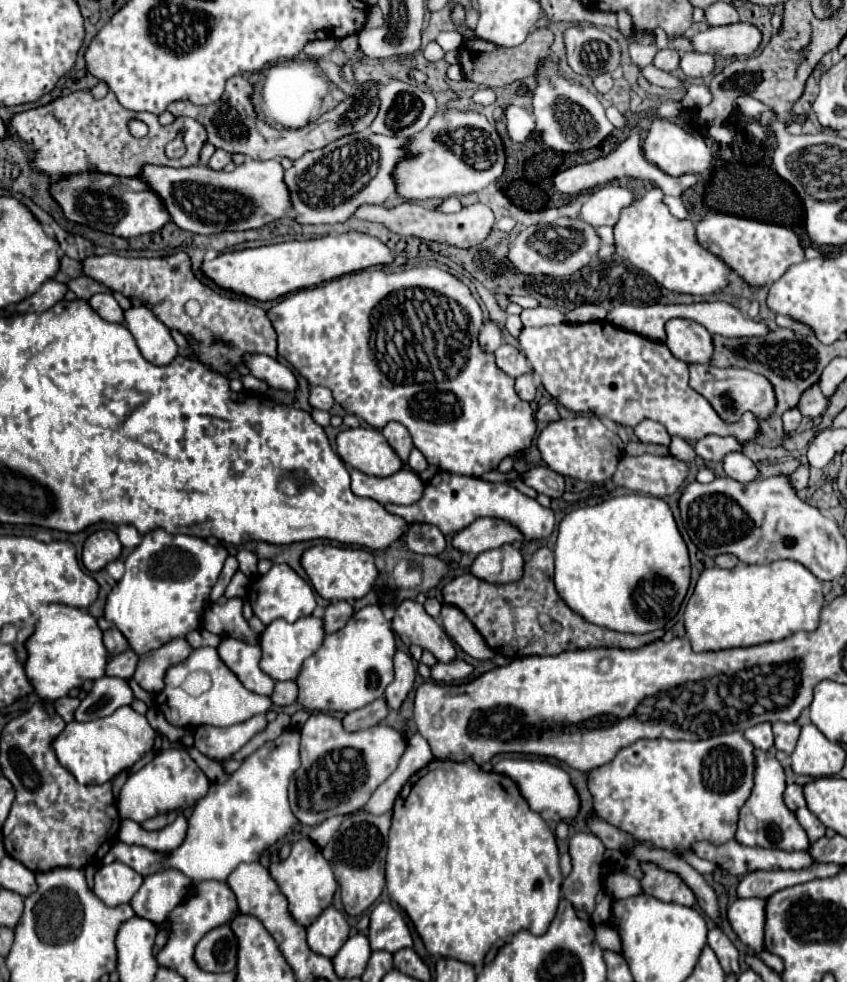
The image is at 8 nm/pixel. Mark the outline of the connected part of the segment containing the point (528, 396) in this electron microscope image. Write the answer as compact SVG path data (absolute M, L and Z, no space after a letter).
M522 375L522 377L516 379L516 393L524 401L534 401L534 397L536 397L536 385L534 385L532 375Z

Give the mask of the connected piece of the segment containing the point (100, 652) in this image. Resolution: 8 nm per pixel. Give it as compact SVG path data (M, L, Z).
M60 603L46 605L42 609L42 615L36 623L34 633L26 639L24 647L26 647L26 653L28 653L26 663L24 663L26 677L32 683L34 693L40 699L46 699L46 701L56 701L60 697L66 697L72 687L80 687L86 679L100 679L106 673L108 651L102 643L102 631L100 631L96 619L90 613L86 613L78 607L68 607L68 605L60 605Z

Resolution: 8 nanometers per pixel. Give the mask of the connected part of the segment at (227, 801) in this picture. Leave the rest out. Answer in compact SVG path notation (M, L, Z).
M286 729L276 743L266 743L246 757L240 769L234 771L224 785L214 783L194 805L188 819L188 835L174 851L160 853L150 851L148 847L116 841L102 863L120 861L138 871L142 877L176 869L192 881L226 881L240 863L258 861L264 849L300 827L288 805L288 779L296 767L300 767L298 745L300 733L296 729Z

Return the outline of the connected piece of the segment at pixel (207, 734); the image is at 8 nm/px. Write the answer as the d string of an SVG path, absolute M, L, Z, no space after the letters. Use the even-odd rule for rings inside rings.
M254 715L248 721L242 721L230 727L202 725L194 733L194 739L196 739L194 745L208 759L224 763L232 759L232 755L240 751L264 727L266 727L266 715Z

